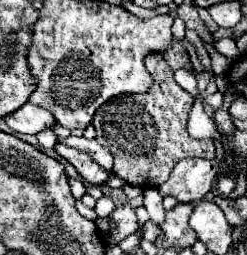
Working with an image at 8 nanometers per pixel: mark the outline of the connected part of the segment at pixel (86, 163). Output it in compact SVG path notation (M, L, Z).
M55 144L55 150L59 156L63 156L67 162L71 162L75 166L75 170L81 174L81 178L85 182L91 184L105 184L105 180L109 178L109 172L105 172L89 154L69 148L65 144Z

